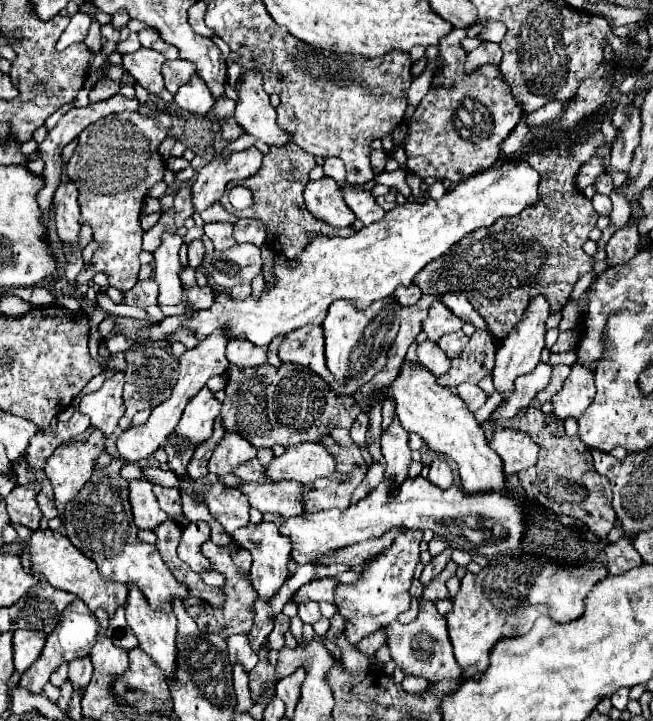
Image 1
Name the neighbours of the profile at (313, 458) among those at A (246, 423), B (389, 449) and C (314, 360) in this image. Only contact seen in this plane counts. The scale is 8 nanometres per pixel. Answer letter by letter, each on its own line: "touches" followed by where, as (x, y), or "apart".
A: touches (302, 442)
B: apart
C: apart

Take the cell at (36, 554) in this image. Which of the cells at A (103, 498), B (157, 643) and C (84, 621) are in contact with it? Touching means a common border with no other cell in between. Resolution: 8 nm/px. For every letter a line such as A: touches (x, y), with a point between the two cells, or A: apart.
A: touches (91, 560)
B: touches (127, 594)
C: touches (85, 604)

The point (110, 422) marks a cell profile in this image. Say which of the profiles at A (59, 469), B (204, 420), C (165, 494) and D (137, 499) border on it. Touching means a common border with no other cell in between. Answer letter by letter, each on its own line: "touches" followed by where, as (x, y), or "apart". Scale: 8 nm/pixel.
A: touches (101, 431)
B: apart
C: apart
D: apart

